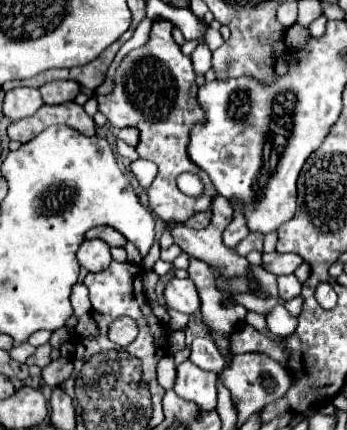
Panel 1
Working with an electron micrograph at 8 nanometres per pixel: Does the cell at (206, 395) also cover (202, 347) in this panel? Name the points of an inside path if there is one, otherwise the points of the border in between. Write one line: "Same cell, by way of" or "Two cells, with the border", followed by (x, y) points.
Two cells, with the border (190, 359), (191, 362), (193, 362), (193, 364), (196, 364), (199, 368), (202, 368), (206, 371), (217, 373), (219, 375)

